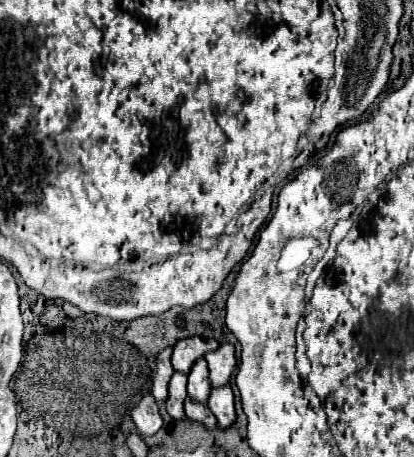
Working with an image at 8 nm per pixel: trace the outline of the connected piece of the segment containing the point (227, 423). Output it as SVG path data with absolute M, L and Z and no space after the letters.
M213 387L207 405L213 411L213 415L217 417L221 429L229 429L235 423L237 415L235 415L235 407L233 407L231 387Z

